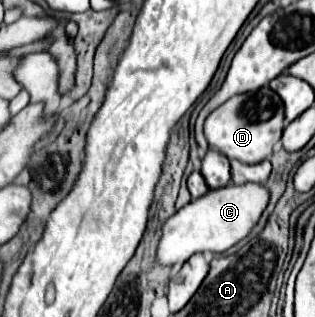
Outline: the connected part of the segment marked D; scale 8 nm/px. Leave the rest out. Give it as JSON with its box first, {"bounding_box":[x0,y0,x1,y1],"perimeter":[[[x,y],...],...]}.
{"bounding_box":[204,85,284,163],"perimeter":[[[264,85],[258,91],[234,95],[224,105],[214,109],[204,121],[204,135],[210,149],[220,151],[228,159],[242,163],[258,163],[272,155],[274,145],[280,141],[284,129],[284,109],[282,99]]]}

